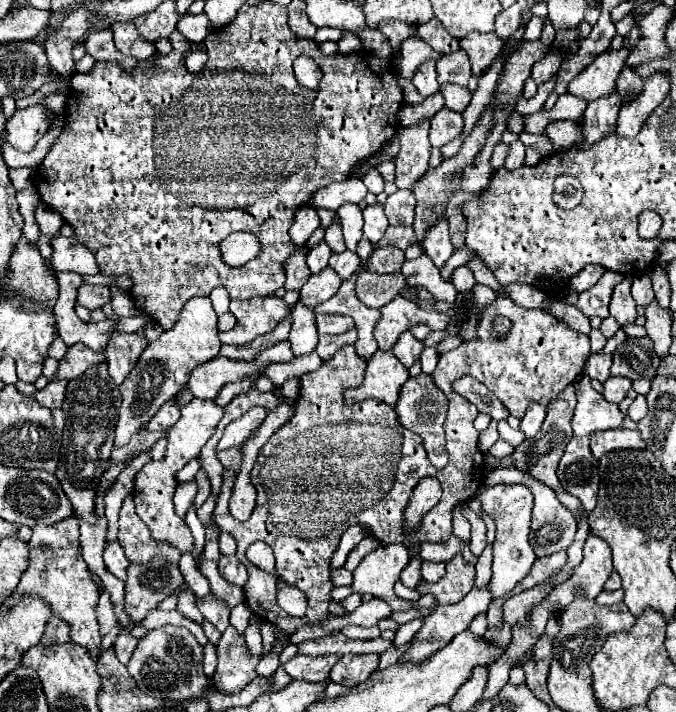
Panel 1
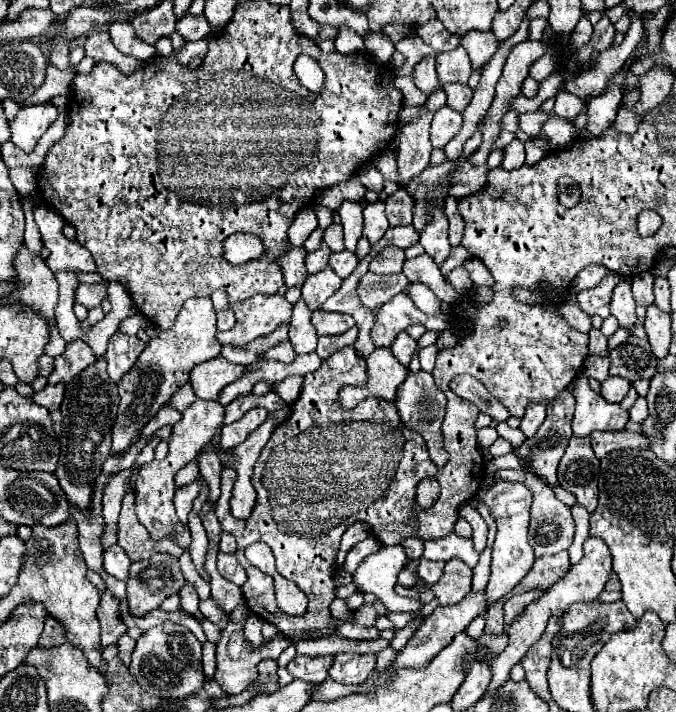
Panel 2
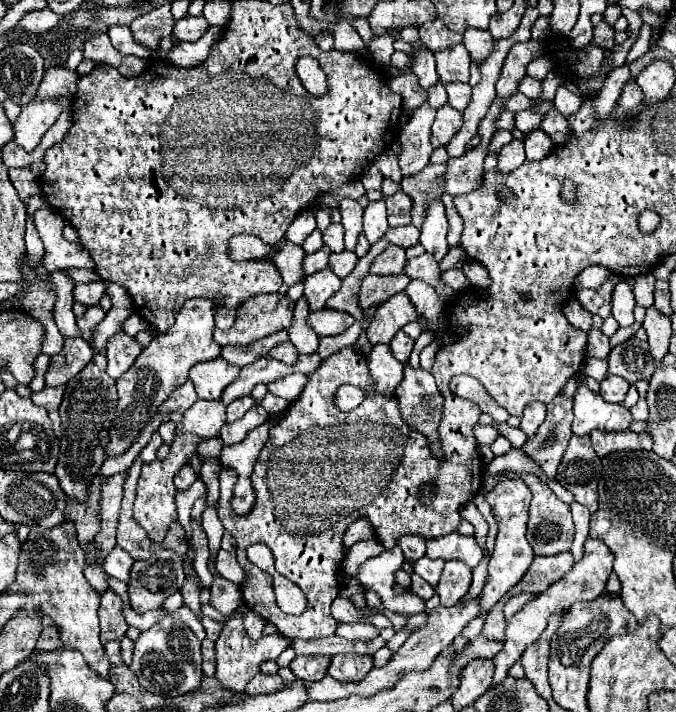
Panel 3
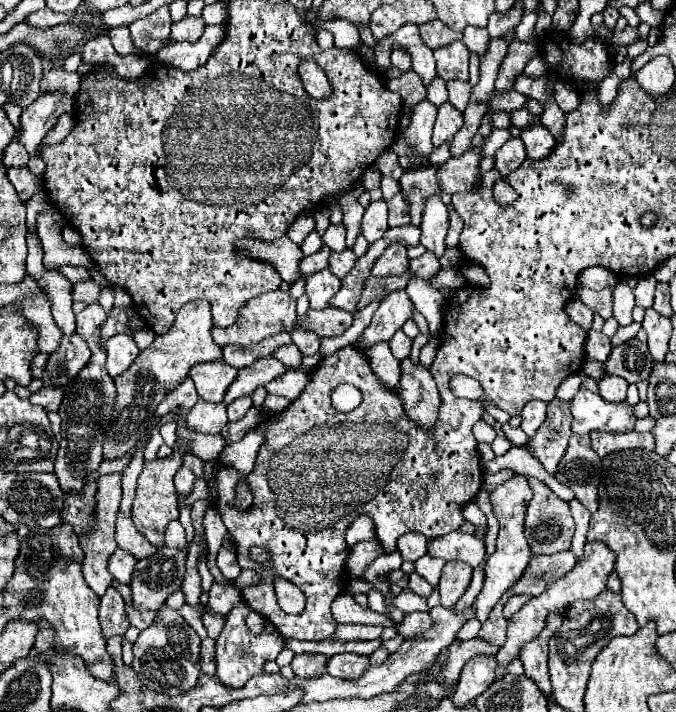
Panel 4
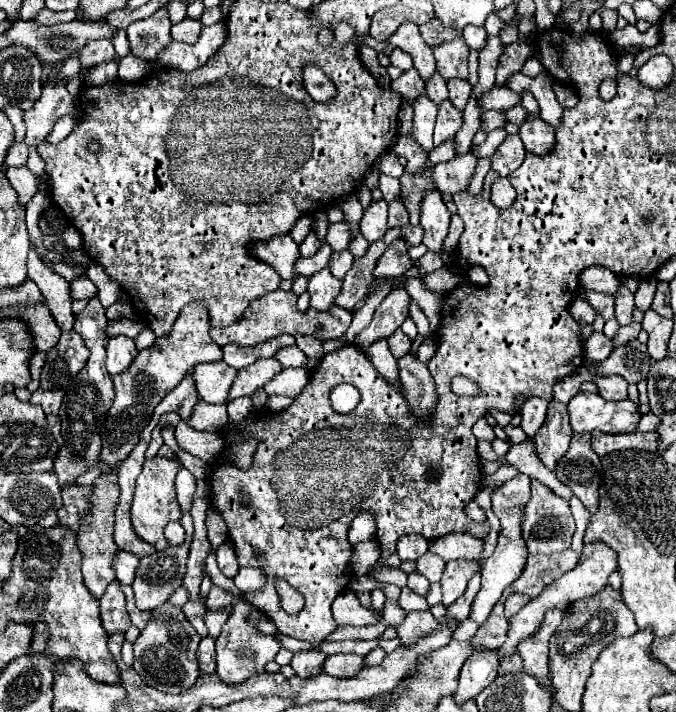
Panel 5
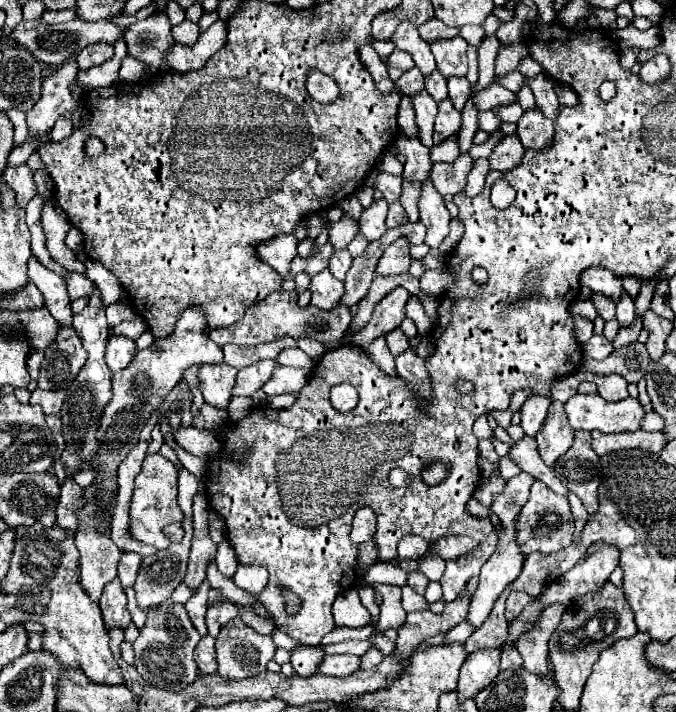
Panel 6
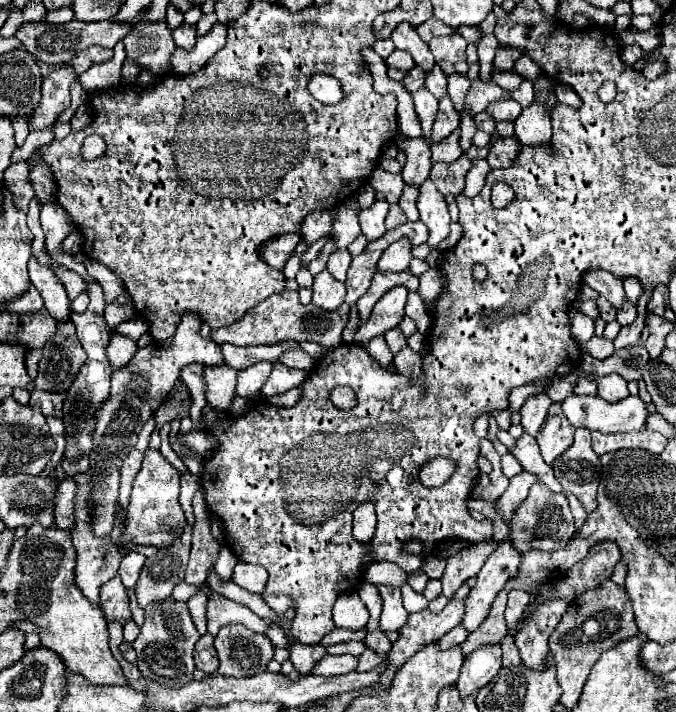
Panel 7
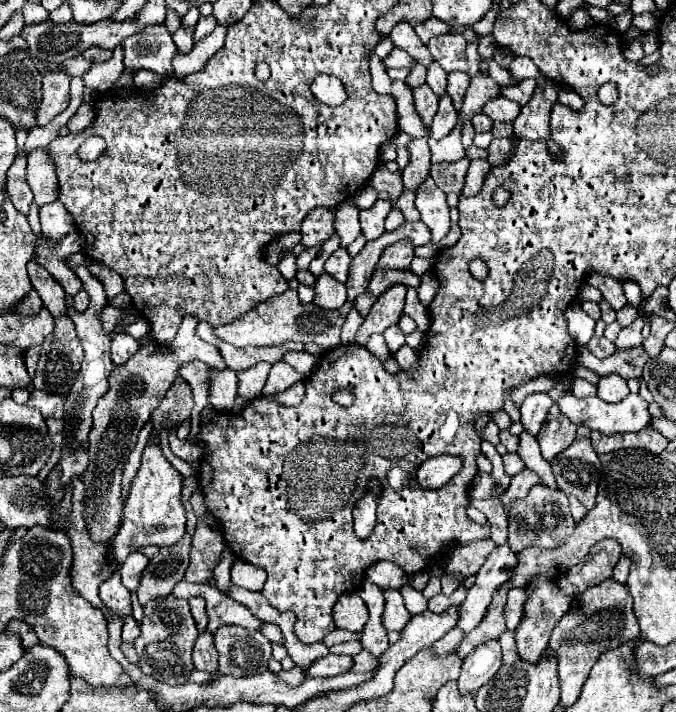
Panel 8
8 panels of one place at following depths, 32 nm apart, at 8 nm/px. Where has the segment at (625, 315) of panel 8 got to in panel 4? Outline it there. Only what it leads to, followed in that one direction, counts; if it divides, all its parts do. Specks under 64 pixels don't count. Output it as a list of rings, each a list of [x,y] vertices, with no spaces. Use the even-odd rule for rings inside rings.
[[[620,282],[614,288],[614,318],[620,322],[620,326],[632,324],[632,308],[634,308],[634,292],[626,286],[626,282]]]

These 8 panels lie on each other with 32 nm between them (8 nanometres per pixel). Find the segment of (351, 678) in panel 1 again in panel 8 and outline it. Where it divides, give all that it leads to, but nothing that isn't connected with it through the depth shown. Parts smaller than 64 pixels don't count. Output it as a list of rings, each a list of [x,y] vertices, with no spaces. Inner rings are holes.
[[[328,654],[320,660],[316,660],[316,664],[312,664],[312,668],[308,668],[308,676],[316,678],[316,676],[338,676],[348,672],[348,668],[352,666],[352,656],[336,656],[336,654]]]

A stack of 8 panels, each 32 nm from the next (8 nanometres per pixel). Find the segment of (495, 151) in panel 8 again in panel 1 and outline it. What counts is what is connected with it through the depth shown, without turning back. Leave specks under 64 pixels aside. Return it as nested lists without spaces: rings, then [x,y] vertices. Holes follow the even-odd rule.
[[[514,140],[510,146],[508,146],[508,156],[506,156],[506,162],[504,162],[504,168],[506,170],[516,170],[524,164],[524,144],[520,140]]]

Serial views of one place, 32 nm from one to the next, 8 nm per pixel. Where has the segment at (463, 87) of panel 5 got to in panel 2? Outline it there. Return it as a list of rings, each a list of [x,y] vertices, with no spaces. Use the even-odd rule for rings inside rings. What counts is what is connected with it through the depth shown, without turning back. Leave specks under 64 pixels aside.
[[[444,84],[442,88],[446,90],[446,96],[448,96],[446,104],[450,108],[462,112],[468,106],[468,102],[472,98],[472,88],[468,84]]]

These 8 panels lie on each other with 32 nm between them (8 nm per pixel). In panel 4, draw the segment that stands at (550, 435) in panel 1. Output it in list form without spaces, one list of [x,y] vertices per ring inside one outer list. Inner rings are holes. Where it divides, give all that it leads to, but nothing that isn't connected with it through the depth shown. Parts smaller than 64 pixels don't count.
[[[554,398],[548,404],[548,416],[544,424],[538,428],[536,436],[528,442],[532,454],[542,462],[542,466],[554,474],[560,458],[568,448],[568,440],[572,436],[570,430],[570,402]]]

